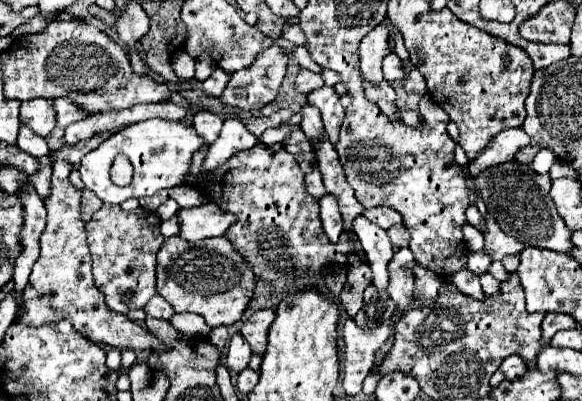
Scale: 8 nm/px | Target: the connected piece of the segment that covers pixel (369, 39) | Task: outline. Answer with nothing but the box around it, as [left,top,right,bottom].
[360,24,390,84]

